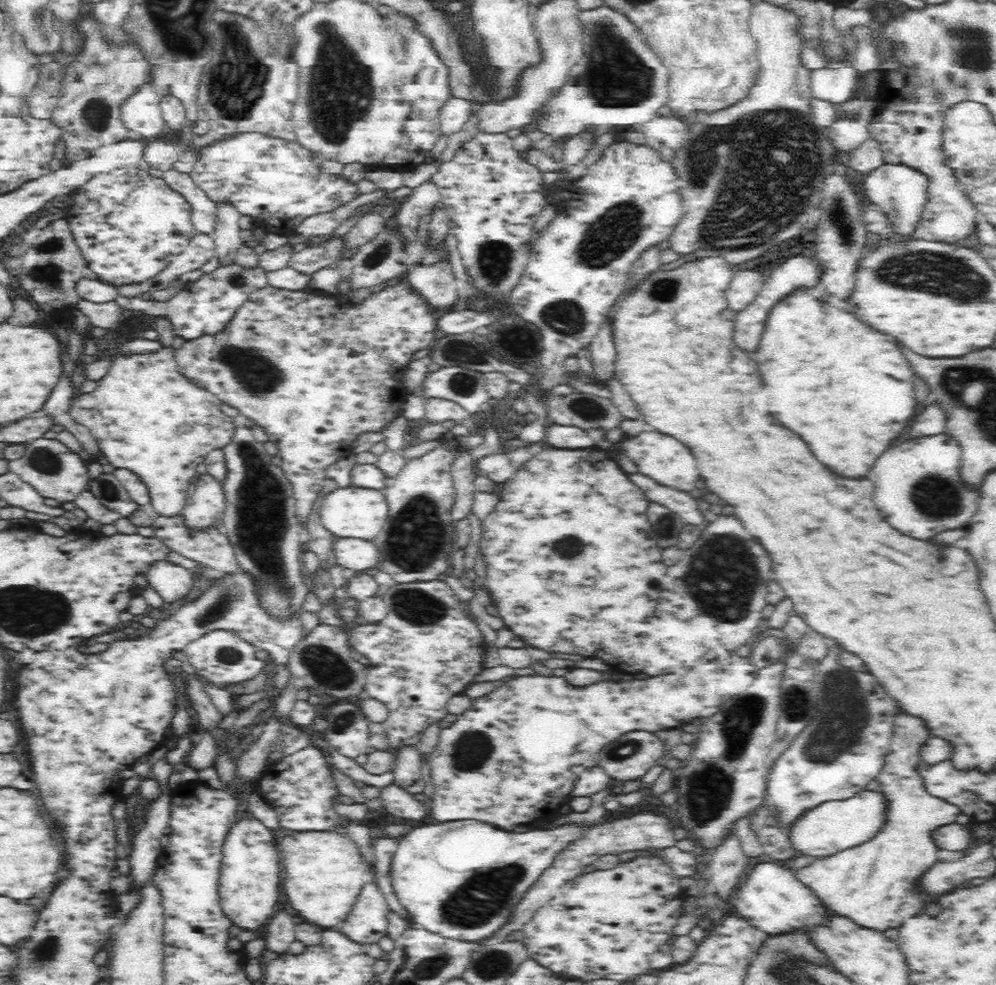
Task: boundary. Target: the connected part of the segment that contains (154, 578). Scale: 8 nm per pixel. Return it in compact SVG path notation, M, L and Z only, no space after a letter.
M162 559L150 561L145 568L146 580L166 602L176 602L192 589L191 572L178 562Z

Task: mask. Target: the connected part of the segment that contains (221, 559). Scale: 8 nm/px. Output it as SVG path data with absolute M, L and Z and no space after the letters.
M182 512L175 515L158 513L158 516L154 516L151 526L155 540L168 548L169 552L176 552L180 558L192 560L200 566L211 566L218 572L227 573L240 568L234 555L234 545L230 542L228 535L220 530L220 526L216 526L216 522L196 527L186 523L186 515Z

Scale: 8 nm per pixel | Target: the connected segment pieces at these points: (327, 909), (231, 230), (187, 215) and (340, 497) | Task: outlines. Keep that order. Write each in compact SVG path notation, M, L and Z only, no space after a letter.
M288 832L278 840L278 850L282 854L286 874L280 880L286 902L298 916L316 926L338 926L346 912L350 912L350 904L354 904L354 896L362 882L366 878L371 880L370 876L366 876L366 862L348 834Z
M216 199L213 201L215 204L215 229L212 232L217 256L222 261L222 264L230 264L232 262L231 256L239 248L240 243L240 211L236 208L234 203L230 200Z
M137 165L94 175L92 180L77 188L71 200L72 206L66 220L70 222L75 243L82 250L87 268L96 273L98 279L115 287L143 282L158 275L164 269L168 256L176 250L184 251L196 234L191 223L190 201L170 187L163 177L156 178Z
M357 487L336 488L320 500L318 520L334 536L340 538L359 538L371 541L382 528L389 515L389 504L383 490Z

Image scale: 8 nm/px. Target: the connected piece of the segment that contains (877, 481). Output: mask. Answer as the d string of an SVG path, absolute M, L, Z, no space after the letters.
M948 434L926 436L918 440L904 441L904 444L886 448L878 460L872 462L868 470L868 478L874 482L872 502L876 510L884 516L884 520L902 536L924 540L944 530L966 527L967 520L976 510L976 502L979 499L978 492L969 492L961 486L957 480L957 468L959 467L959 447Z

